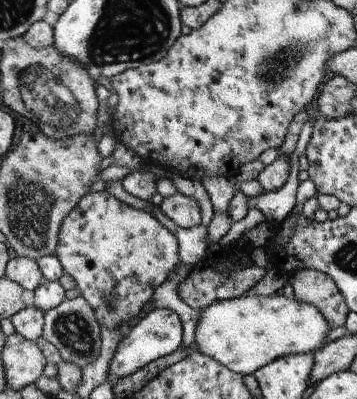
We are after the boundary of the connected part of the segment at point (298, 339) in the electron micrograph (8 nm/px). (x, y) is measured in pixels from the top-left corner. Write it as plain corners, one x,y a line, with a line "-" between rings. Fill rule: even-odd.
239,296
215,300
199,311
194,330
194,348
199,354
219,362
227,370
243,377
264,364
287,354
313,353
325,345
329,326
319,310
281,296

